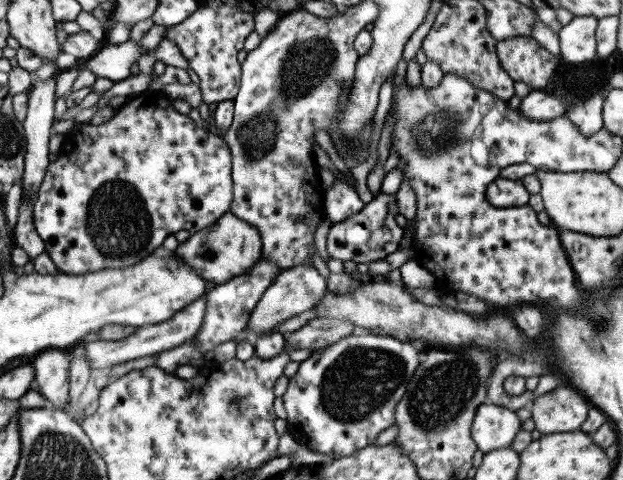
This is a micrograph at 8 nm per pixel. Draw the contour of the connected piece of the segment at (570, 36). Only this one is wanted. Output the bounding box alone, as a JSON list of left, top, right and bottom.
[560,16,597,64]

